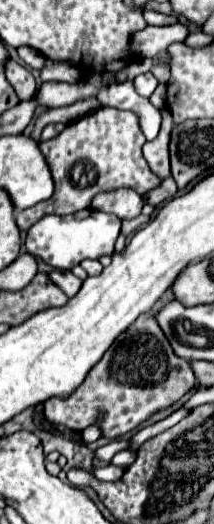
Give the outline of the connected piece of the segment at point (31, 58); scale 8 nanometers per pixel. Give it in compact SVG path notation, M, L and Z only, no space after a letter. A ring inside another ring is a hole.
M19 46L19 58L25 62L25 64L29 64L31 68L41 68L43 66L43 62L45 62L45 58L43 58L43 54L39 54L37 50L31 50L31 48L27 48L27 46Z

